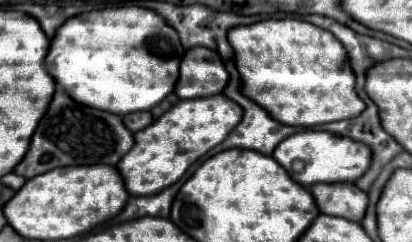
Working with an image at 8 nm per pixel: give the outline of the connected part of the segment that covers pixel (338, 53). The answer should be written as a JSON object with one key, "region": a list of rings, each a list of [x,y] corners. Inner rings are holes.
{"region":[[[296,18],[267,19],[251,26],[235,26],[229,30],[229,44],[235,52],[235,68],[241,76],[241,92],[265,108],[277,122],[287,126],[317,126],[335,120],[355,118],[365,104],[355,94],[355,78],[345,48],[333,34]]]}

